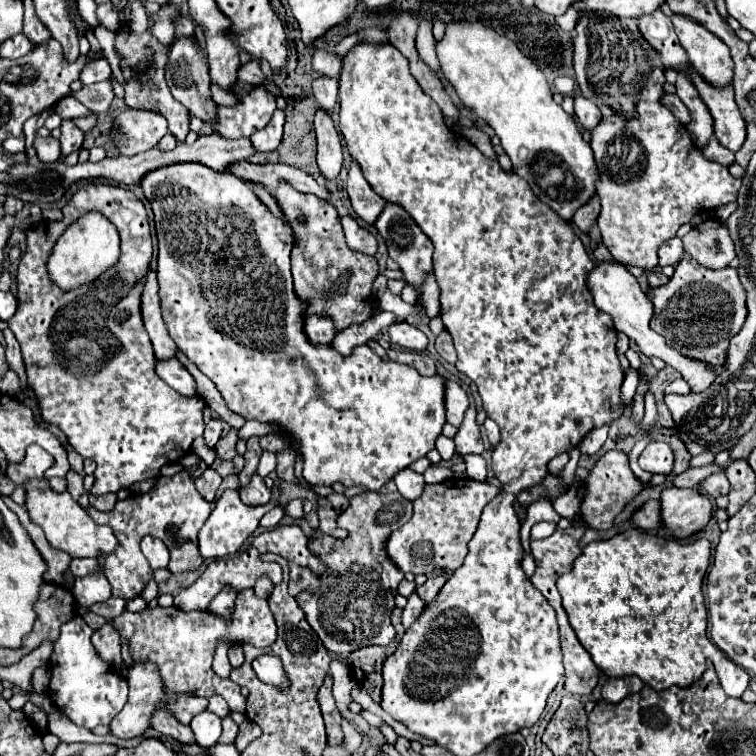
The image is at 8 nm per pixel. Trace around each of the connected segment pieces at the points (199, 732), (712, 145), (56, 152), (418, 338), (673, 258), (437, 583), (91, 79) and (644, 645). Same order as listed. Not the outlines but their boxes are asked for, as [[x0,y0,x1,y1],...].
[[190,711,222,747],[702,137,734,167],[34,137,60,163],[388,323,428,353],[658,237,684,267],[416,575,446,605],[80,59,112,85],[556,527,748,697]]

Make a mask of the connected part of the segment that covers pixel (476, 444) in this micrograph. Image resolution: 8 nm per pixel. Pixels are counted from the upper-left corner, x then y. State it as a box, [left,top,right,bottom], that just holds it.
[454,407,484,457]

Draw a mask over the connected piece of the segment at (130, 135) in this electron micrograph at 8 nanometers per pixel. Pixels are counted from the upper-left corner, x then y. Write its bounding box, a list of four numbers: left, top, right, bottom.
[110,109,168,155]

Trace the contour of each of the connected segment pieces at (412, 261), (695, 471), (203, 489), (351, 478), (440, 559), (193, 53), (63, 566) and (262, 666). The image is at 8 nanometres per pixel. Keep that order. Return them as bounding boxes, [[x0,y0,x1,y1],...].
[[374,203,434,309],[674,461,726,487],[194,467,222,501],[142,163,446,491],[388,477,500,575],[166,37,216,123],[4,497,72,585],[252,655,290,689]]

